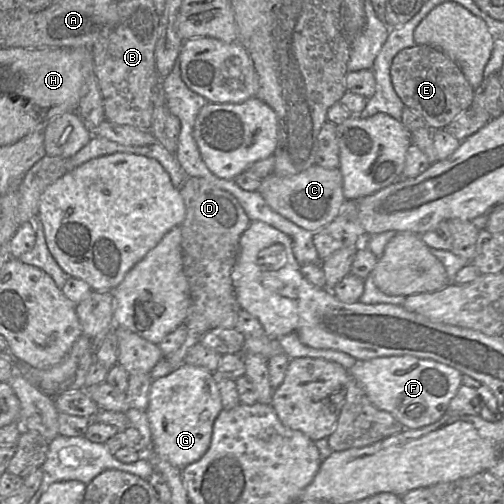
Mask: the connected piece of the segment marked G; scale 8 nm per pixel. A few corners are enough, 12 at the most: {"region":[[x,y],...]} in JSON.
{"region":[[187,363],[151,382],[152,448],[183,469],[222,409],[213,372]]}

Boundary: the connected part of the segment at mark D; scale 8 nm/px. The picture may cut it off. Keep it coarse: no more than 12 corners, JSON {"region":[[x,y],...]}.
{"region":[[188,177],[179,192],[190,333],[234,328],[231,272],[251,220]]}

